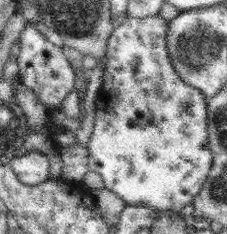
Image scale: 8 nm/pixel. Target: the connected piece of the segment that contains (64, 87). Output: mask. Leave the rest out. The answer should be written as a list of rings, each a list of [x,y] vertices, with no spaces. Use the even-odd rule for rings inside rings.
[[[27,22],[20,39],[20,53],[17,58],[20,82],[29,88],[38,100],[46,106],[46,108],[56,109],[61,108],[62,101],[74,89],[74,82],[76,82],[76,72],[70,65],[66,56],[62,53],[62,48],[54,45],[46,37],[40,33],[32,25]]]

